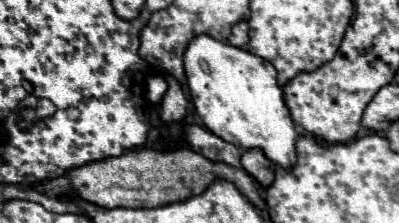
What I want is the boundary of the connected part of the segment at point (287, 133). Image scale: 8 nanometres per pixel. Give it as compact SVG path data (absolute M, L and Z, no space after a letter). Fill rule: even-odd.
M199 34L189 42L183 62L185 62L185 76L187 76L187 88L191 94L191 102L207 130L211 130L221 140L241 146L241 148L255 148L255 146L263 148L265 156L283 168L291 168L297 162L295 124L291 120L289 108L285 108L283 90L277 84L277 70L273 68L271 62L243 48L215 40L209 34Z

